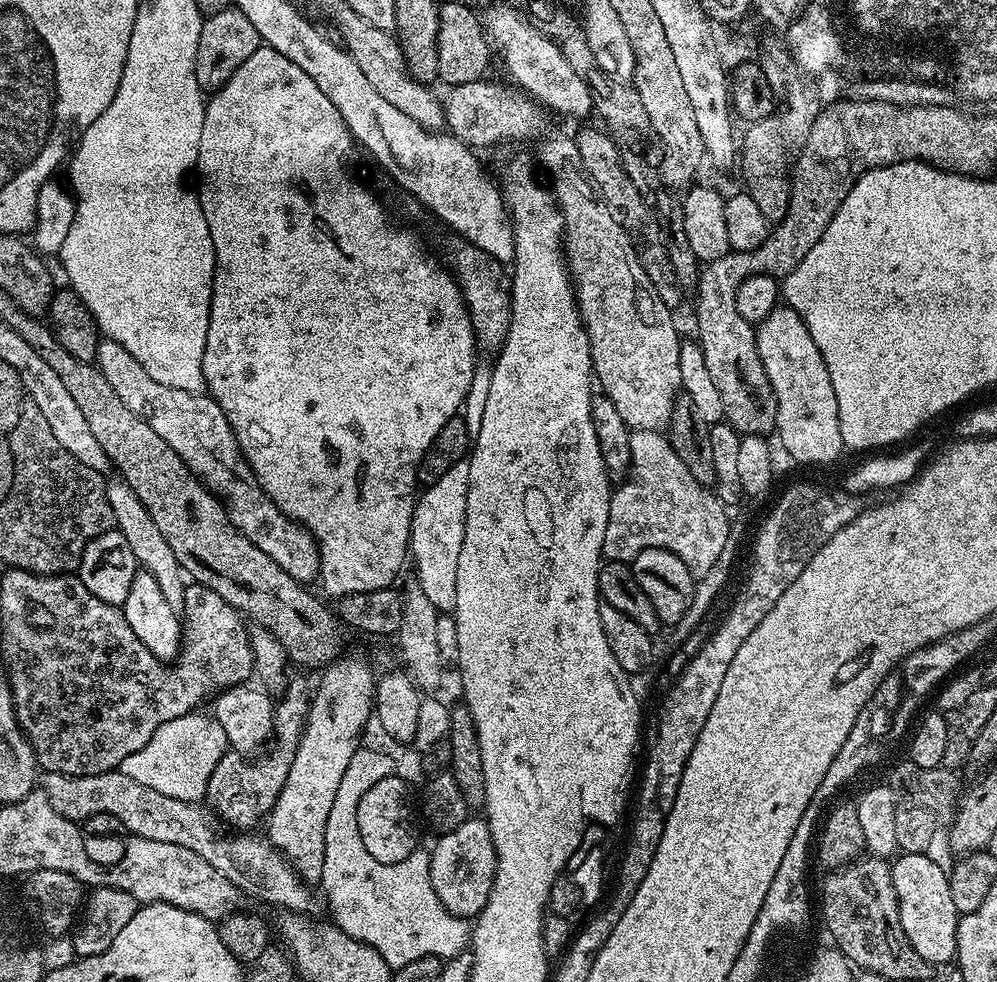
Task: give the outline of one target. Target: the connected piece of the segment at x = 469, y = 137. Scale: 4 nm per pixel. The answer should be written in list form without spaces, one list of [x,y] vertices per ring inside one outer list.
[[[485,78],[451,85],[447,89],[448,97],[445,95],[442,100],[447,131],[473,150],[492,148],[503,140],[530,135],[540,124],[541,105],[528,93],[506,84],[495,84],[491,78]]]

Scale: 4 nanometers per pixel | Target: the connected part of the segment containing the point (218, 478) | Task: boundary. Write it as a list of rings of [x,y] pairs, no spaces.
[[[107,338],[101,339],[94,363],[106,382],[114,386],[118,398],[122,398],[122,402],[126,402],[126,406],[130,406],[130,410],[145,420],[150,430],[154,430],[154,434],[158,434],[158,438],[162,438],[162,442],[166,442],[166,446],[186,462],[201,484],[219,497],[233,526],[246,534],[262,554],[270,554],[270,558],[274,558],[290,578],[305,586],[319,577],[320,547],[316,545],[316,539],[301,524],[290,519],[268,497],[266,490],[262,490],[238,446],[236,431],[216,400],[204,392],[177,390],[175,386],[166,386],[150,378],[150,374],[142,370],[142,362],[138,362],[130,350]]]

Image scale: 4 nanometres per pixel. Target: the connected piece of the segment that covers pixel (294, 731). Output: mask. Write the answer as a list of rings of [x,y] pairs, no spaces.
[[[290,685],[285,690],[284,697],[281,700],[277,699],[274,704],[272,713],[274,739],[267,749],[268,756],[260,754],[255,758],[249,758],[247,755],[229,750],[218,762],[218,766],[214,766],[214,774],[210,774],[208,783],[206,804],[225,825],[236,830],[252,830],[257,827],[255,824],[259,820],[261,823],[272,811],[278,794],[290,774],[294,754],[304,734],[304,723],[308,718],[309,707],[310,696],[309,693],[304,693],[303,686]]]

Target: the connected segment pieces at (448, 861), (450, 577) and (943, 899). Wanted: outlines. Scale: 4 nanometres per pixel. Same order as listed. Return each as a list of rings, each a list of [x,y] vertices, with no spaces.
[[[469,818],[454,830],[443,833],[440,840],[430,848],[430,882],[438,902],[455,916],[475,918],[486,906],[496,873],[496,851],[492,835],[483,819]]]
[[[465,458],[450,466],[438,482],[427,485],[419,493],[412,515],[410,560],[416,563],[414,580],[422,586],[422,594],[434,602],[436,611],[441,614],[451,613],[458,598],[458,554],[462,554],[462,538],[466,534],[466,494],[469,486],[470,466]]]
[[[906,852],[897,855],[891,861],[900,921],[906,938],[910,938],[910,946],[914,946],[914,950],[918,950],[918,954],[922,954],[926,962],[930,962],[933,966],[948,963],[951,965],[956,955],[956,931],[960,925],[960,916],[954,910],[954,898],[950,898],[949,873],[946,868],[944,872],[943,866],[930,857],[928,852]]]

